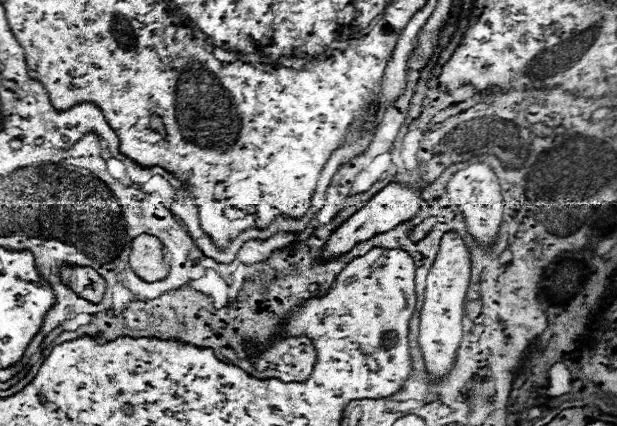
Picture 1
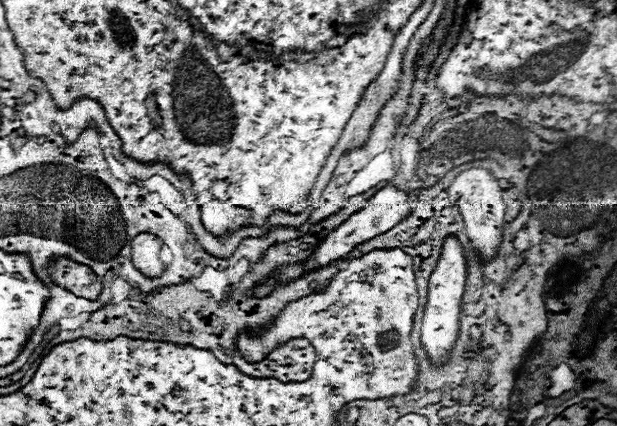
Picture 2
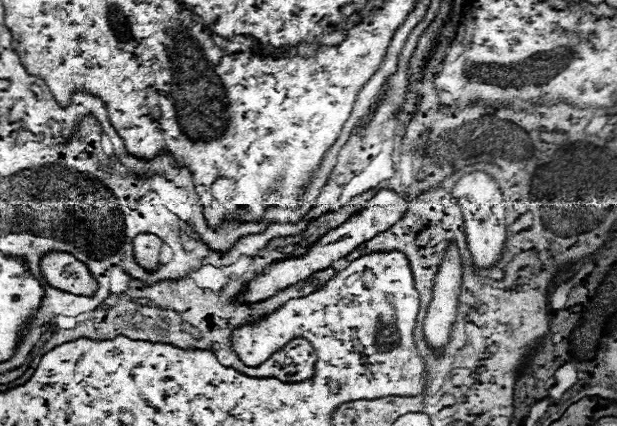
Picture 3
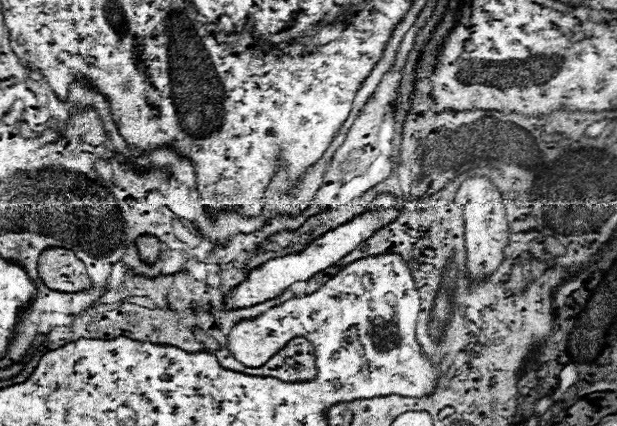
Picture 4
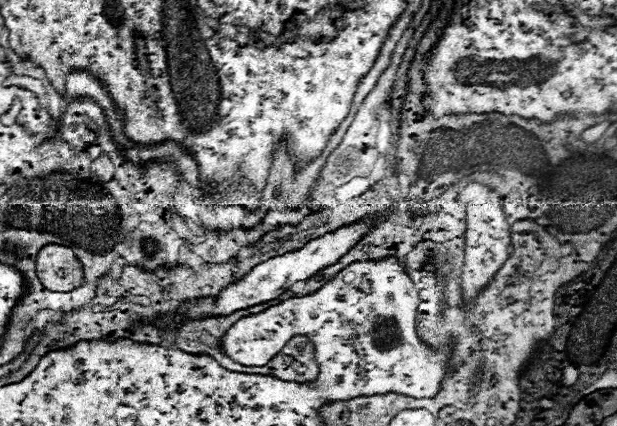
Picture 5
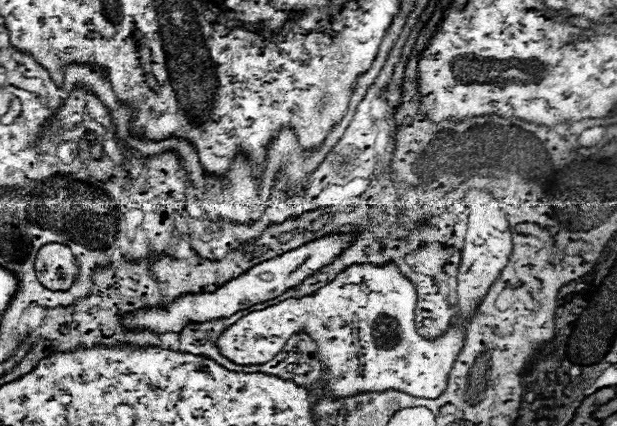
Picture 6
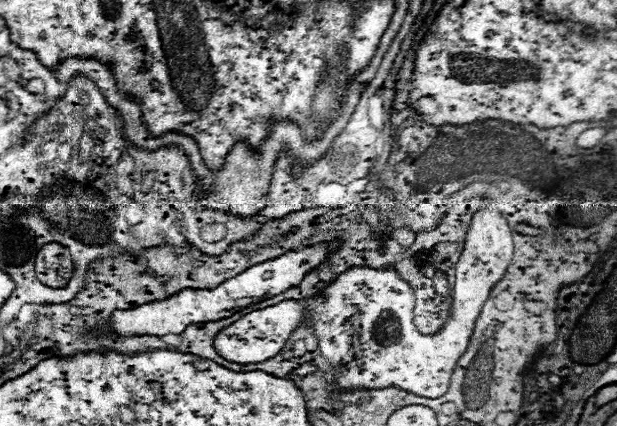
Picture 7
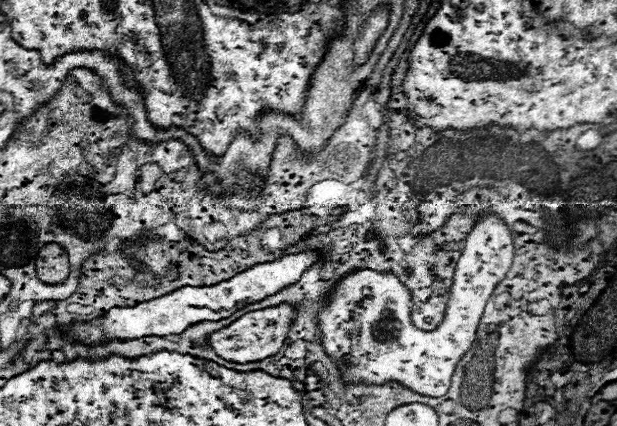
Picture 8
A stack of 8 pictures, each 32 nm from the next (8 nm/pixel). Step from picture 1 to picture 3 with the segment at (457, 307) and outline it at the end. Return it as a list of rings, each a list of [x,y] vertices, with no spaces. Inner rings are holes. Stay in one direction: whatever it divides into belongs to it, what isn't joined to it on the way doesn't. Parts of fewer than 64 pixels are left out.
[[[452,244],[436,276],[432,302],[428,306],[428,316],[424,320],[426,340],[434,348],[442,348],[448,342],[456,318],[460,280],[462,280],[462,266],[460,266],[458,250]]]

